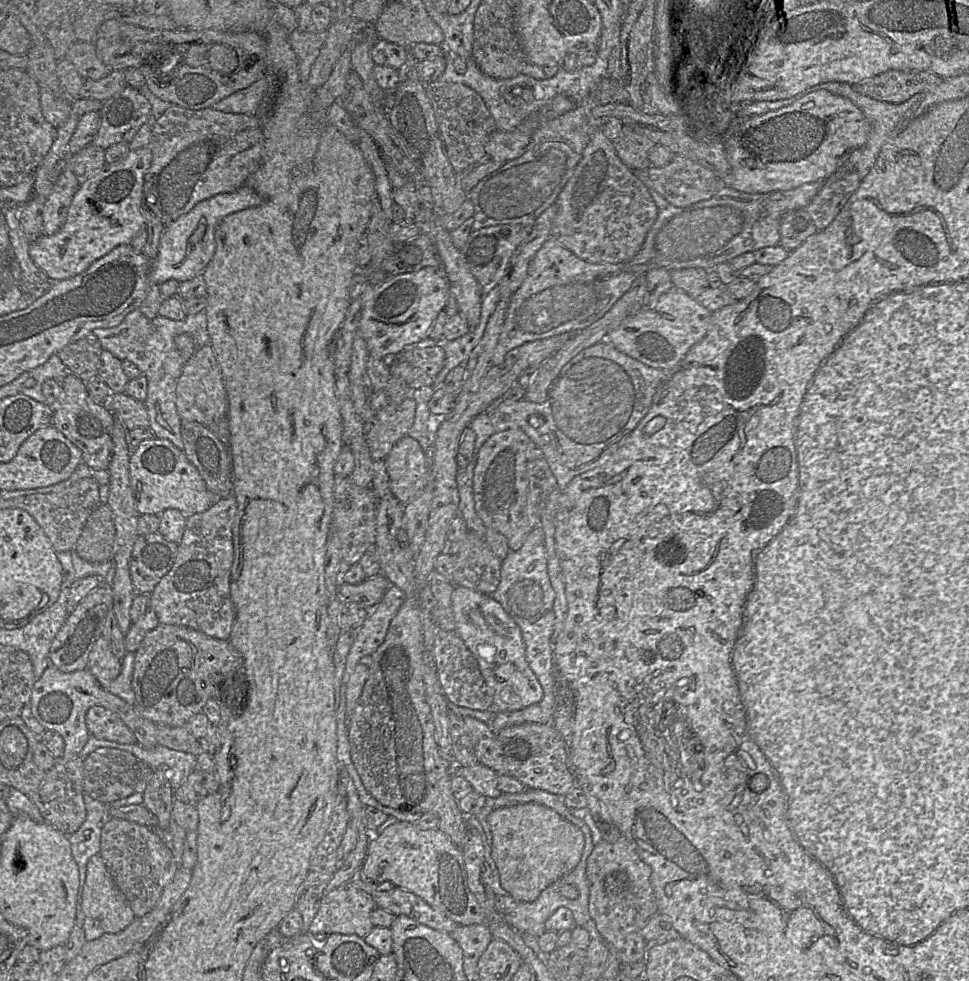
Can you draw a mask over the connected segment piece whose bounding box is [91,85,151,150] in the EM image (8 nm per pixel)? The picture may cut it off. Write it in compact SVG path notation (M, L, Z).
M126 85L102 103L100 127L92 143L104 150L120 142L130 142L139 128L147 123L151 105L137 89Z

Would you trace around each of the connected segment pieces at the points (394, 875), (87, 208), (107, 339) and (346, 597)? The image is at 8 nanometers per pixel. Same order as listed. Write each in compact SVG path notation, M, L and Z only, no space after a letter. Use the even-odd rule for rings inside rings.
M398 821L385 828L381 833L374 833L369 840L366 856L359 869L364 882L382 883L387 881L394 887L412 892L458 925L488 925L487 915L468 887L461 848L456 846L439 828L421 829L414 822Z
M148 146L131 150L122 160L105 164L89 178L83 180L69 205L65 221L53 235L40 234L29 243L29 256L54 283L71 278L85 271L94 261L122 244L130 244L142 226L146 226L143 208L144 175L152 162Z
M135 309L127 314L119 325L111 328L96 328L92 333L99 339L104 350L110 351L121 361L131 361L139 368L141 374L146 376L147 396L143 402L149 416L149 427L154 437L167 439L183 450L182 420L176 409L175 390L186 360L178 351L174 338L179 334L188 333L193 337L197 348L208 344L210 337L205 310L186 315L181 320L172 320L159 315L149 319L139 309Z
M378 572L357 584L341 583L338 597L343 602L358 603L366 609L373 609L381 601L390 584L386 576Z

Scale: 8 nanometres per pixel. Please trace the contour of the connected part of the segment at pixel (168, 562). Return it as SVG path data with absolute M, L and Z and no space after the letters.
M159 532L138 535L134 543L129 571L138 593L149 595L173 567L178 544L168 541Z

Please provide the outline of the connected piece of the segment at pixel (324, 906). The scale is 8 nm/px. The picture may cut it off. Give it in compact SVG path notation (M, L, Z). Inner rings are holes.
M349 881L324 895L307 932L311 934L355 934L364 938L374 927L371 913L375 907L372 896Z

